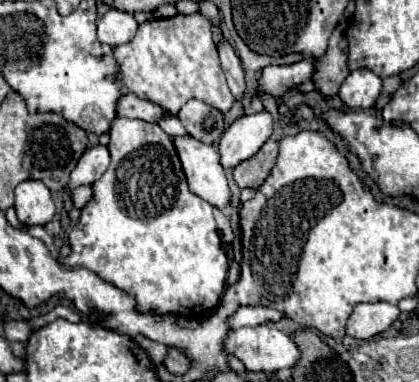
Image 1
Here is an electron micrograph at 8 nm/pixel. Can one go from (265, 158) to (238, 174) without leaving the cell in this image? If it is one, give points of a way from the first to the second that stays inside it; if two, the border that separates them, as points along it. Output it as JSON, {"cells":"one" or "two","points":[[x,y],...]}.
{"cells":"one","points":[[251,169]]}

